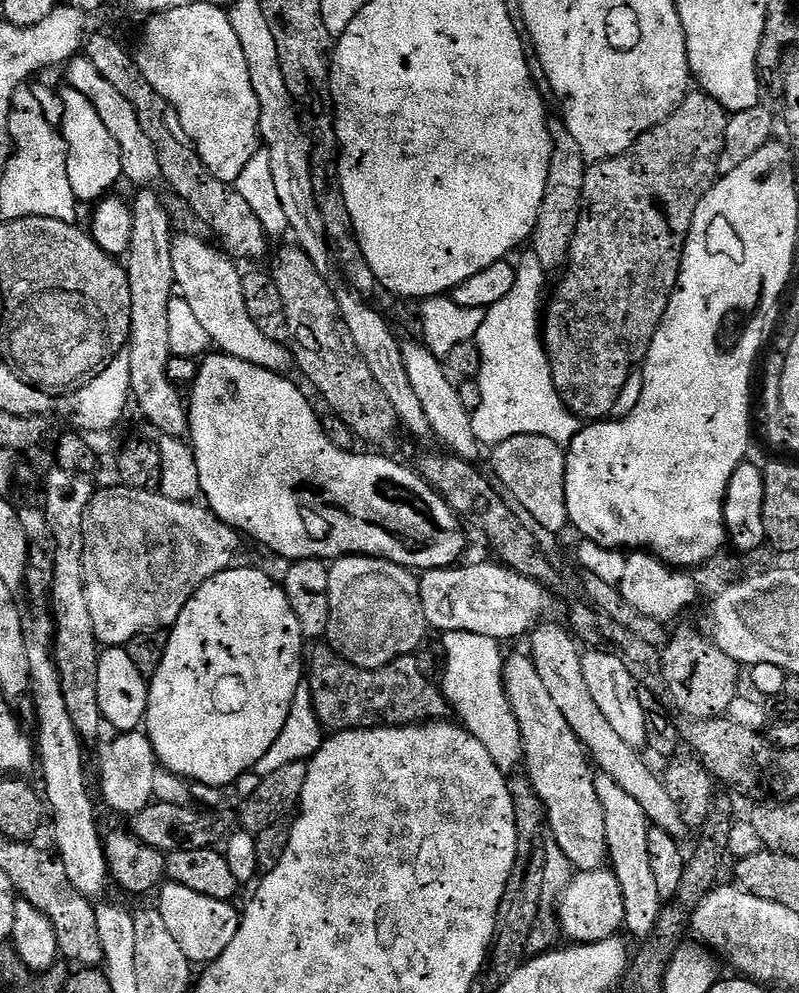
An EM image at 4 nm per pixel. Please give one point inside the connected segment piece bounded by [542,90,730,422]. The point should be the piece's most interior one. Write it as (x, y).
(625, 263)

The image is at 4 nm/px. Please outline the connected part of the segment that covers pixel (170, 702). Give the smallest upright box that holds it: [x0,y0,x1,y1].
[146,566,306,790]

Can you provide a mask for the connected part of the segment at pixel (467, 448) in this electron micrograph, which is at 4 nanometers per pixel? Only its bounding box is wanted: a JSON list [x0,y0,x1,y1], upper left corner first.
[404,342,482,462]

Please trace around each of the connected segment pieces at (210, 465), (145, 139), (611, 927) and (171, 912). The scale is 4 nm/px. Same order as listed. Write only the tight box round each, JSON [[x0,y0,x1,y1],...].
[[188,350,468,570],[67,54,162,186],[558,867,625,944],[158,883,241,966]]

